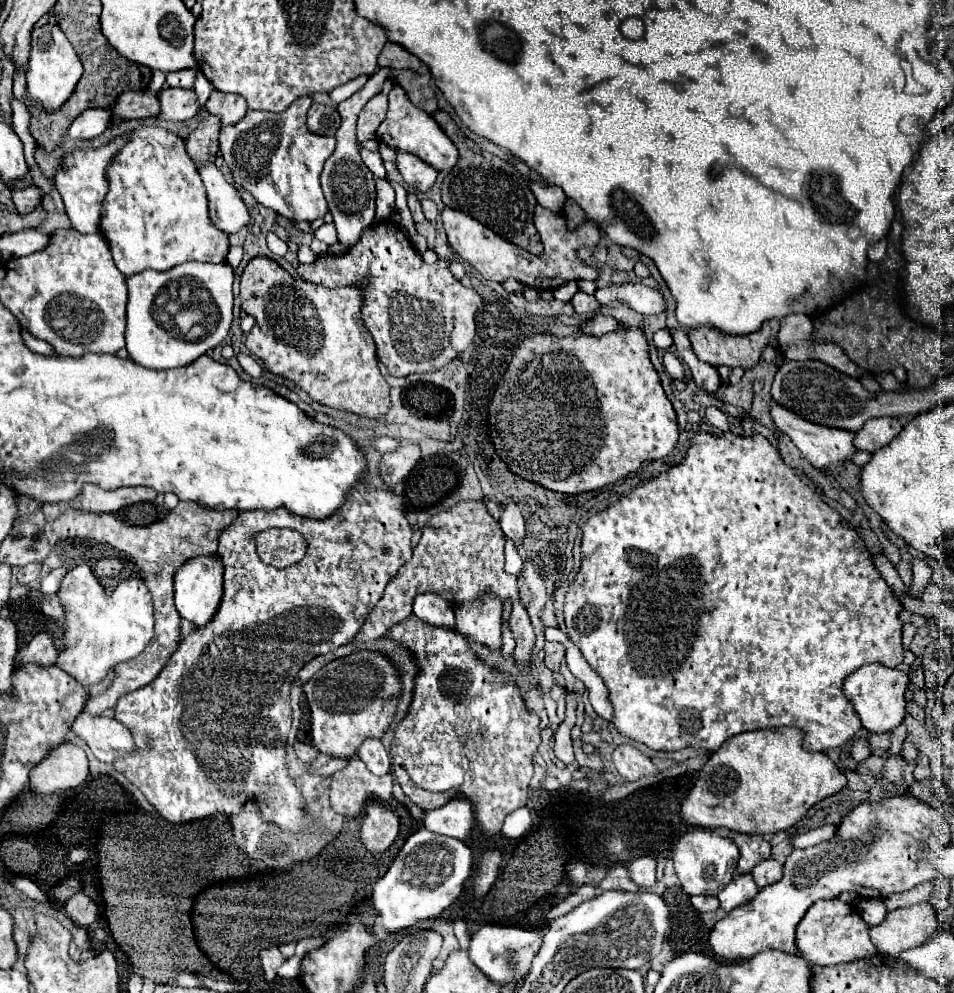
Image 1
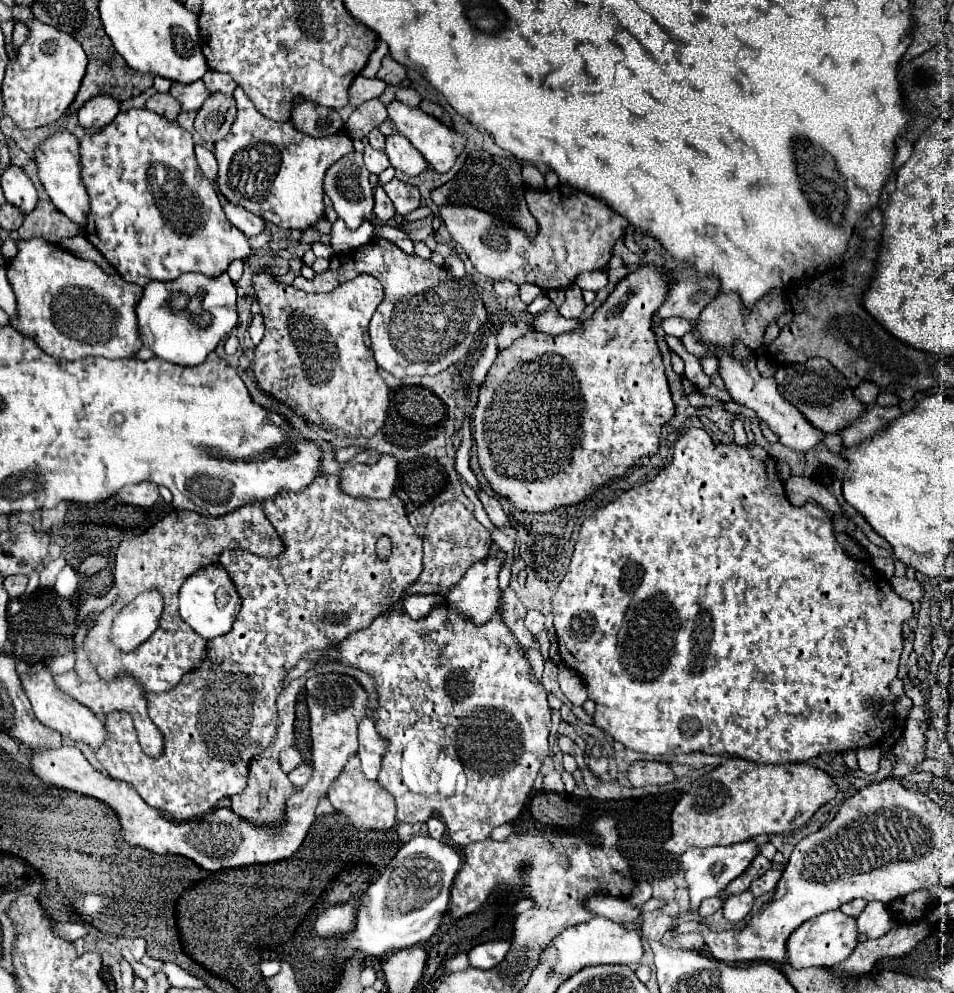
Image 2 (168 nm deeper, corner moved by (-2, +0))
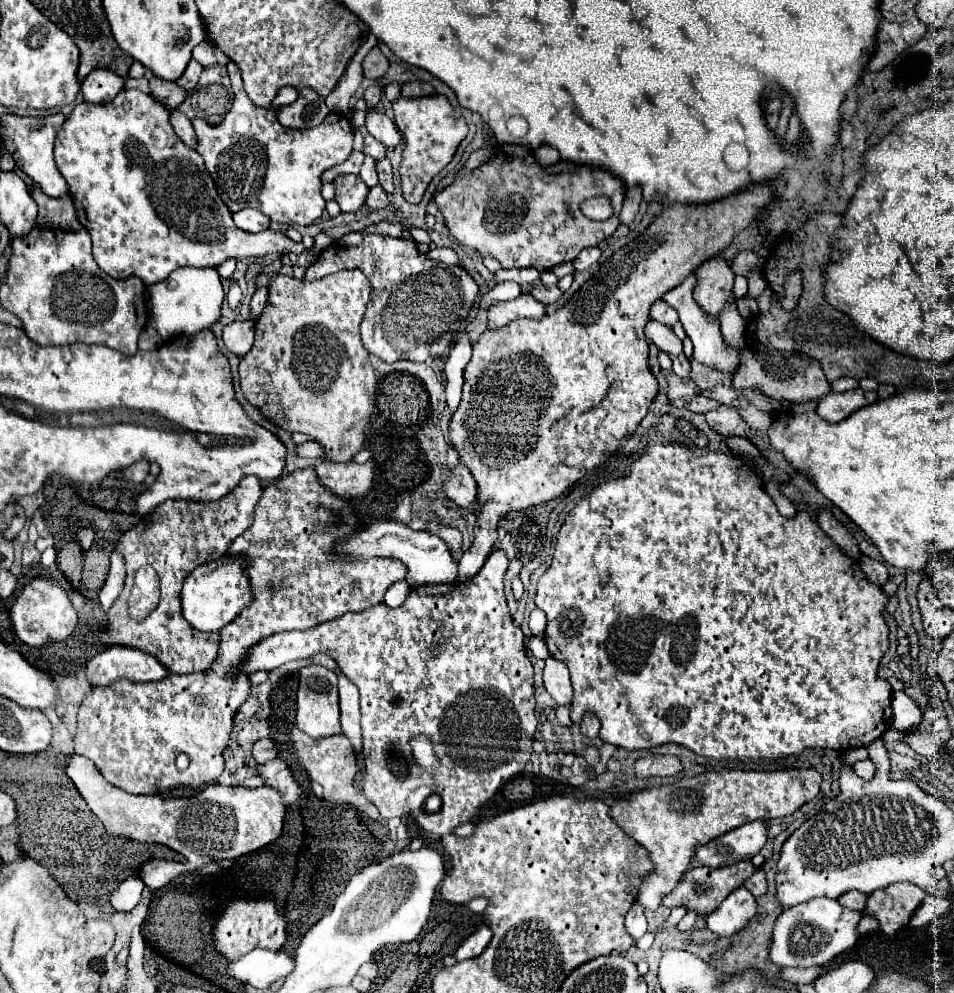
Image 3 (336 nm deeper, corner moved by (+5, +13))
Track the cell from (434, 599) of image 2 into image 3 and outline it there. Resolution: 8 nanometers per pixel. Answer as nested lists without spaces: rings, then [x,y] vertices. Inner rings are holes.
[[[397,581],[395,585],[391,585],[391,587],[387,589],[387,593],[385,593],[385,597],[383,597],[383,603],[385,603],[387,607],[395,609],[395,607],[403,605],[403,601],[405,601],[407,595],[409,595],[409,591],[411,591],[411,587],[407,585],[407,581]]]

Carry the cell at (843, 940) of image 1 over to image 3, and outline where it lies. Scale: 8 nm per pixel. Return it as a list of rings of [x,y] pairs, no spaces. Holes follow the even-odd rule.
[[[811,899],[807,903],[785,909],[773,927],[771,937],[771,961],[779,967],[821,967],[829,963],[839,953],[851,949],[859,937],[857,923],[861,919],[859,911],[845,909],[835,899]]]

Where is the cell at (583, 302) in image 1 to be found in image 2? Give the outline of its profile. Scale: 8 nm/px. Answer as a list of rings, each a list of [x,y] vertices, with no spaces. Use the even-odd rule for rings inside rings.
[[[576,284],[566,288],[566,302],[560,306],[560,314],[566,318],[580,318],[584,308],[586,308],[586,302],[584,302],[582,290]]]

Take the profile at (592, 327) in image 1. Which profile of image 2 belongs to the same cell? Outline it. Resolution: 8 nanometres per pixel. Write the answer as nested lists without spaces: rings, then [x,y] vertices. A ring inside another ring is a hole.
[[[548,308],[546,312],[538,314],[532,320],[532,326],[534,326],[534,330],[544,332],[544,334],[564,334],[564,332],[582,328],[582,320],[578,320],[578,318],[568,320],[568,318],[560,316],[560,312],[556,308]]]

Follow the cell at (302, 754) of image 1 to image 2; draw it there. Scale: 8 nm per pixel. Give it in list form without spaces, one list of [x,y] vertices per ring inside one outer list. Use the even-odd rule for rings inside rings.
[[[290,746],[280,752],[280,764],[282,764],[284,772],[292,772],[294,768],[298,768],[302,764],[302,754],[294,746]]]

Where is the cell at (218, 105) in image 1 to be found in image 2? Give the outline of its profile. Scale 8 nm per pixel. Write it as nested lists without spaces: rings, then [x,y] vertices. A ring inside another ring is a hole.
[[[208,70],[208,72],[202,76],[202,80],[204,80],[206,88],[208,88],[212,94],[214,94],[214,92],[222,92],[222,94],[226,94],[226,96],[232,96],[232,94],[234,94],[236,84],[234,84],[234,80],[232,80],[228,74],[218,74],[218,72]]]

